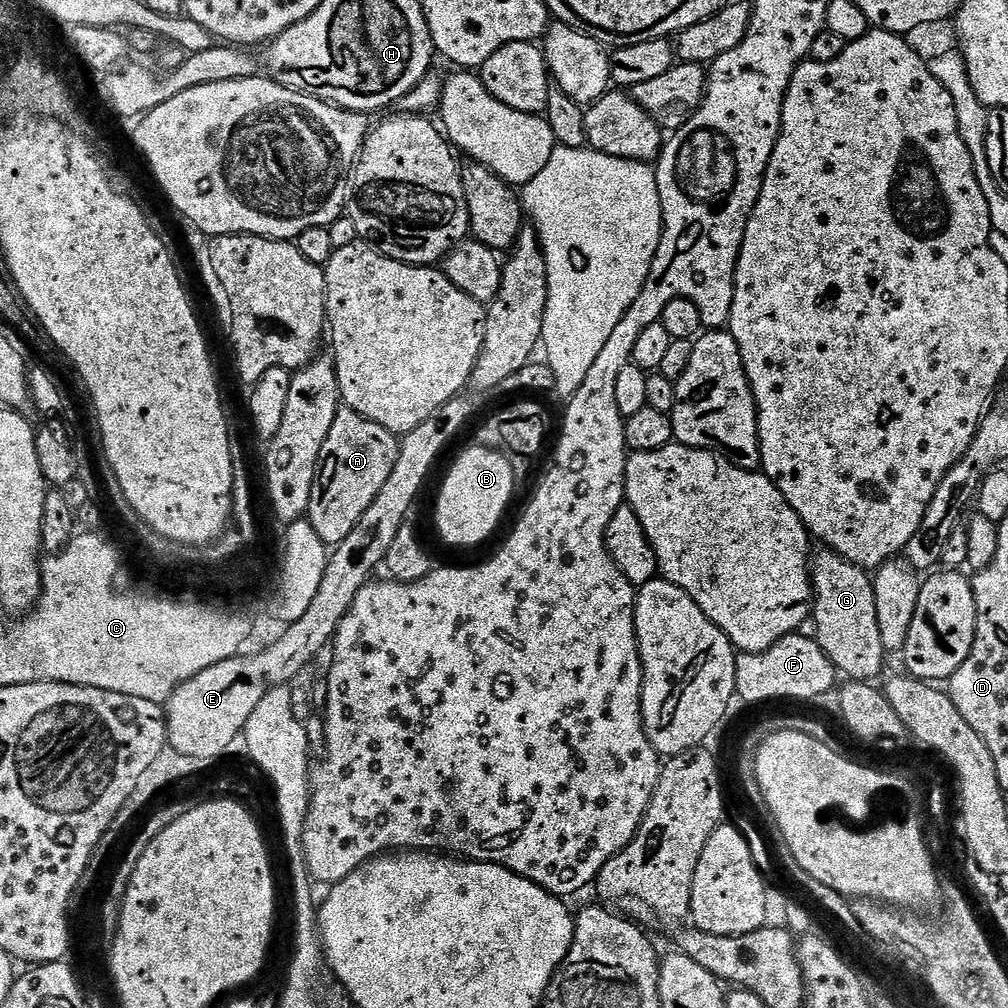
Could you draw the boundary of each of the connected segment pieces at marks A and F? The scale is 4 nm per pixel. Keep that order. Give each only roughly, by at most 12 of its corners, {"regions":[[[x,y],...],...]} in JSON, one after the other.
{"regions":[[[341,407],[306,519],[341,544],[386,486],[400,440]],[[793,634],[736,658],[736,695],[816,700],[838,673],[815,640]]]}

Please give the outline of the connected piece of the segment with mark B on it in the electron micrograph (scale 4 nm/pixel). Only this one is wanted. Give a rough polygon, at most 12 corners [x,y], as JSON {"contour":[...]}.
{"contour":[[471,447],[436,500],[456,548],[499,526],[516,484],[505,453]]}

